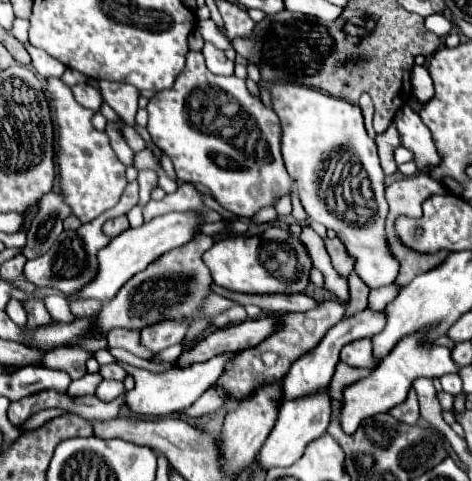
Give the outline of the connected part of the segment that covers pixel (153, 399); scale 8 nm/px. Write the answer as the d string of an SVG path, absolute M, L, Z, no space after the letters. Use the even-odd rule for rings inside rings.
M221 354L207 362L199 362L199 364L187 366L187 368L169 368L161 374L153 374L149 370L141 370L141 368L135 368L131 364L117 360L125 368L127 374L137 372L135 388L125 394L125 406L131 410L131 416L147 416L147 418L163 418L177 410L183 410L183 408L191 406L211 384L215 384L215 380L219 378L219 374L229 358L231 358L231 354Z

